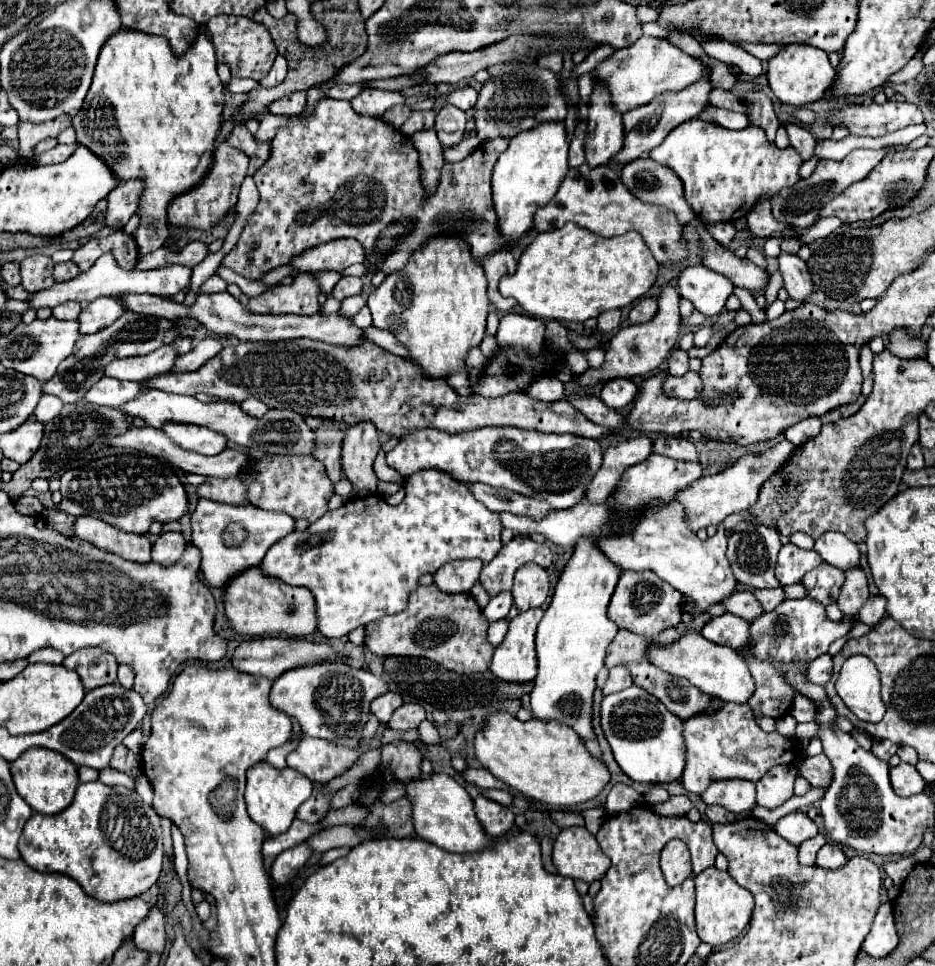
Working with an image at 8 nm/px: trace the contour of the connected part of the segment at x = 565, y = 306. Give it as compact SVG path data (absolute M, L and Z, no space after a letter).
M568 223L560 229L540 233L520 255L518 267L512 275L504 275L500 279L500 293L504 297L514 297L518 305L532 317L538 319L556 319L556 321L586 321L590 317L598 317L608 309L622 309L644 297L648 289L654 285L658 275L658 261L648 251L644 239L636 231L628 231L620 237L598 237L584 227Z

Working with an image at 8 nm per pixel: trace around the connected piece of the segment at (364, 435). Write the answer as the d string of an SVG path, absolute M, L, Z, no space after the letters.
M354 423L348 425L342 439L342 469L346 477L354 483L352 497L360 495L374 495L378 477L374 473L374 459L380 451L378 429L368 423Z

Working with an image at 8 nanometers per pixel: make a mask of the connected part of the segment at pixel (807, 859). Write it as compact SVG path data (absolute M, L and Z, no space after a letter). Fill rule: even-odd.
M818 833L816 837L800 843L800 847L798 847L798 861L800 861L802 865L814 865L816 853L818 853L818 849L820 849L824 843L826 843L826 837L824 837L822 833Z

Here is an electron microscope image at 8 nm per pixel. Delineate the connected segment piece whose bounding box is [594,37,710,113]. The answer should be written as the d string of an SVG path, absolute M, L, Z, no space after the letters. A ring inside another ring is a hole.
M640 37L638 43L626 49L616 49L604 63L600 63L594 69L594 75L598 77L598 81L608 85L614 107L618 107L618 111L624 113L632 107L640 107L654 101L662 93L682 91L684 87L706 77L706 71L710 71L710 67L702 59L686 55L670 41Z

